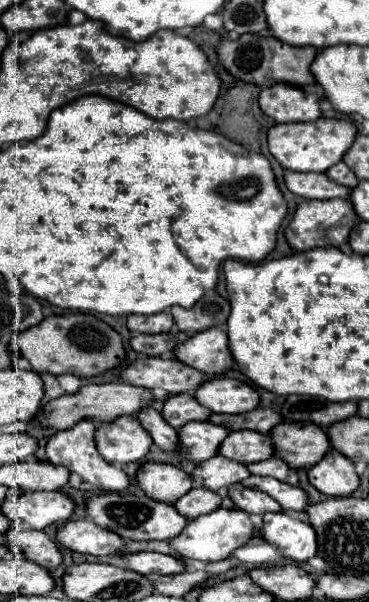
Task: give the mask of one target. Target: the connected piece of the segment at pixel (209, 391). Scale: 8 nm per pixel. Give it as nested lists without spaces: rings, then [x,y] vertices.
[[[213,377],[205,381],[193,397],[213,413],[239,415],[259,405],[259,395],[251,385],[227,377]]]

